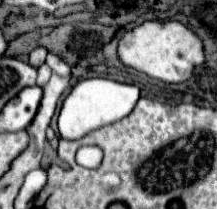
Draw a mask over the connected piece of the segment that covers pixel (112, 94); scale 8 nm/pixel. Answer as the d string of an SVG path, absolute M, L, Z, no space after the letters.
M110 78L80 80L62 104L62 110L60 110L60 116L58 116L60 138L80 140L92 130L98 130L106 124L122 120L124 116L128 116L134 110L138 98L140 98L140 88L134 86L134 84L122 84L122 82L116 82L116 80L110 80Z

